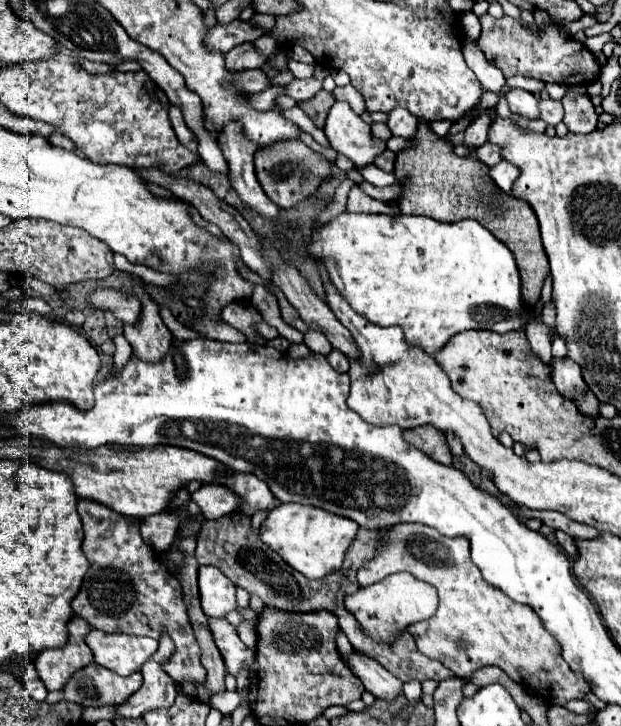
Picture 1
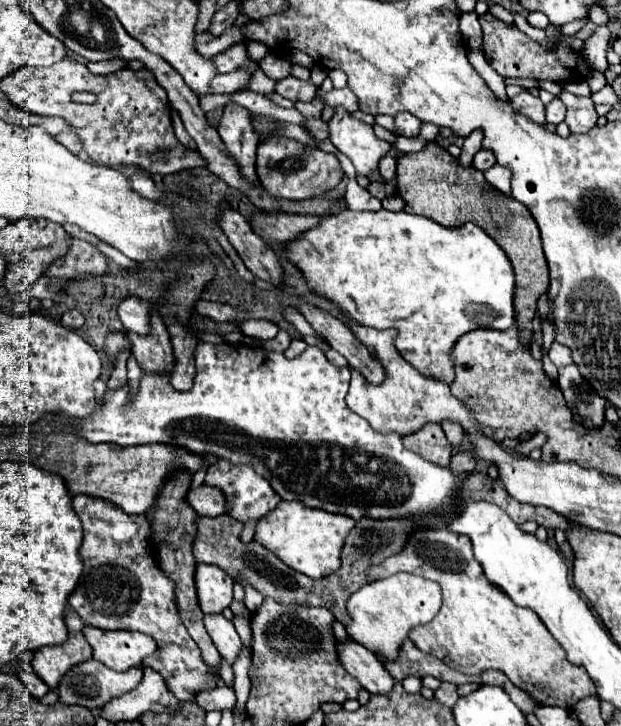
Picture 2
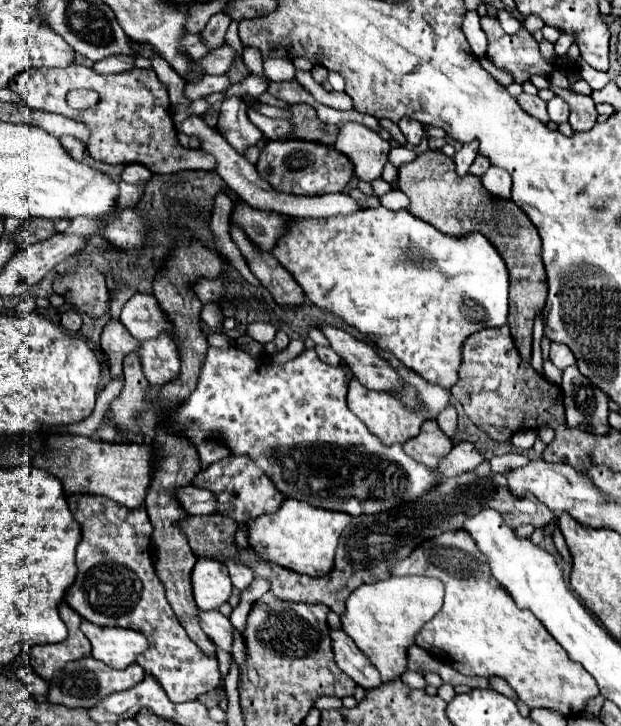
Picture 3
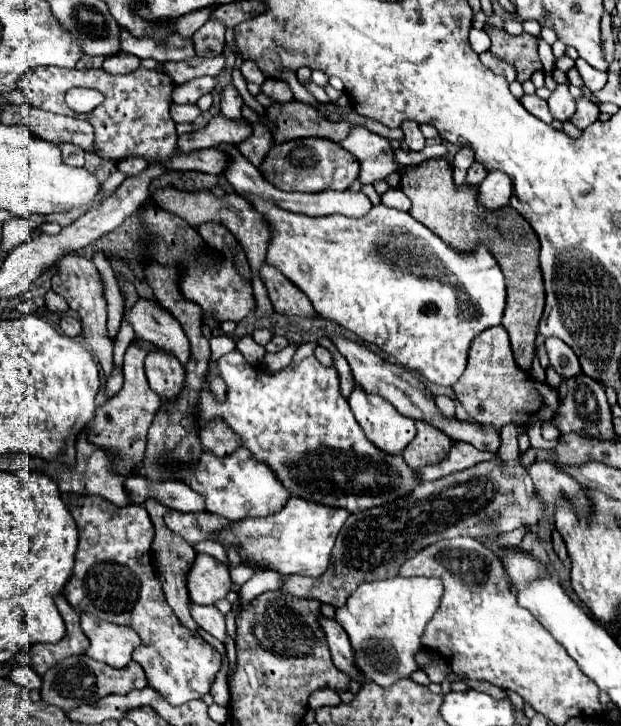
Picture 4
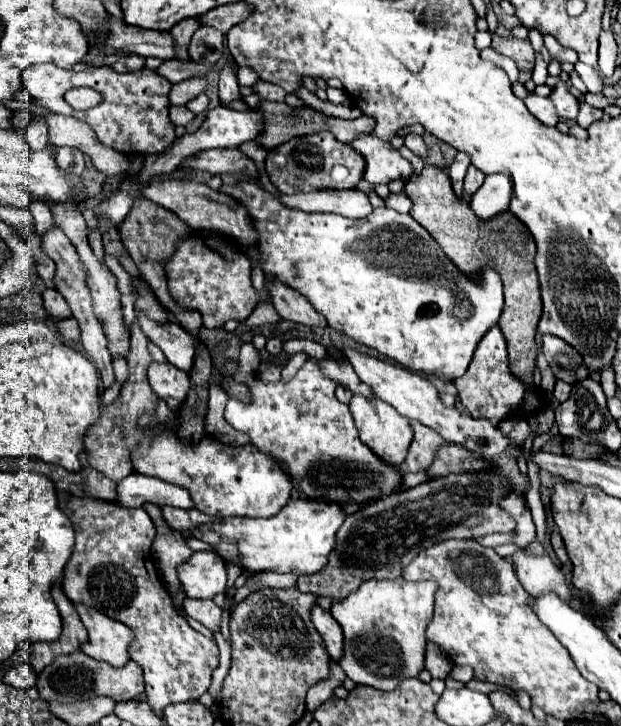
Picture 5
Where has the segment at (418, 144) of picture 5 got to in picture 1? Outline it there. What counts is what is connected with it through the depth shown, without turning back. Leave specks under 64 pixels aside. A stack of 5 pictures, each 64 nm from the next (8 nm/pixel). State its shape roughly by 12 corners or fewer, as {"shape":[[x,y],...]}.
{"shape":[[404,108],[388,112],[392,136],[412,138],[418,118]]}

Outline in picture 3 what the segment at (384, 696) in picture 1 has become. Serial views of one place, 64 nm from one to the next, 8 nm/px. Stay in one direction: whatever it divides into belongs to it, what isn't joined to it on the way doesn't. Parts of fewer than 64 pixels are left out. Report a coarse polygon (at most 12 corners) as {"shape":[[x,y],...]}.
{"shape":[[330,630],[334,660],[358,686],[382,686],[378,668],[346,636]]}

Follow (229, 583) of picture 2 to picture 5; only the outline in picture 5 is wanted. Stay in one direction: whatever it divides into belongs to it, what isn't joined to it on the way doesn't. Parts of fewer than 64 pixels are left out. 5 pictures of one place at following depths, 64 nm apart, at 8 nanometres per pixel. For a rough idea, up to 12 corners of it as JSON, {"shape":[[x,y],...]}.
{"shape":[[194,552],[180,566],[188,598],[226,592],[226,562],[216,552]]}

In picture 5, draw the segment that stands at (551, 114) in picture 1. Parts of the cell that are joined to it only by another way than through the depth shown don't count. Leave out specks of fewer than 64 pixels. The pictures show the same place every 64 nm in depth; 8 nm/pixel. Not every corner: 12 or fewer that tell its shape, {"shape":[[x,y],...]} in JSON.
{"shape":[[558,82],[550,100],[560,118],[574,120],[578,100]]}

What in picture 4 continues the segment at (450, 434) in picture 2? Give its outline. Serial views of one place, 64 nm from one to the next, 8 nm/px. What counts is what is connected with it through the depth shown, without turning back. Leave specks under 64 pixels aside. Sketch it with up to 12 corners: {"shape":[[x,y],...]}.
{"shape":[[438,396],[436,406],[446,418],[454,416],[454,400]]}

